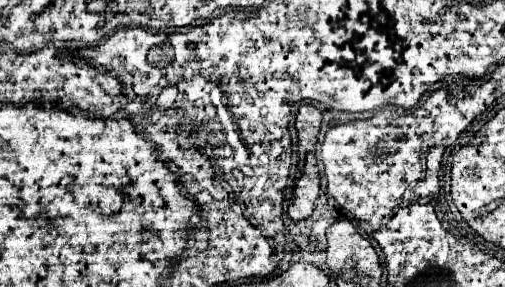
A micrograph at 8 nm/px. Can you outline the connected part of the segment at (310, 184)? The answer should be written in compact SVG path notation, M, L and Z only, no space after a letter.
M316 161L306 163L306 171L296 181L294 199L292 199L290 207L288 207L288 215L292 219L296 219L296 221L306 219L306 217L312 215L316 197L320 193L320 173L316 169L312 169L312 167L316 167Z

